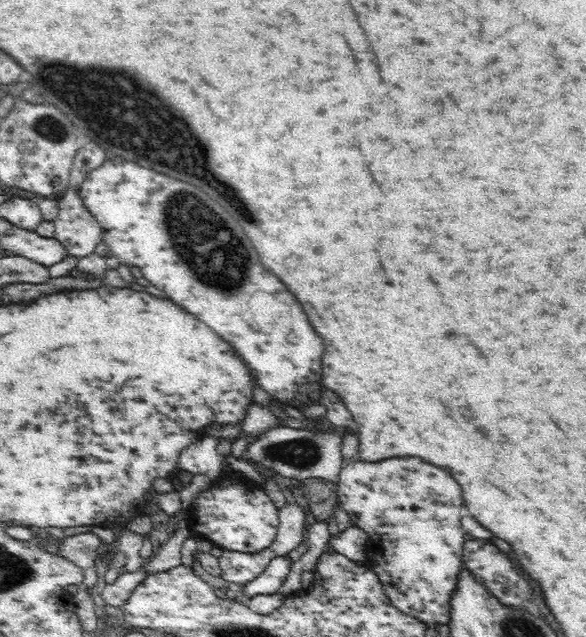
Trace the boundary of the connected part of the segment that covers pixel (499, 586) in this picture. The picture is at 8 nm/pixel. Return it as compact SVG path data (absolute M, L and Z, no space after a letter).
M471 537L471 541L463 543L463 565L469 569L466 573L473 574L473 577L477 578L477 582L481 582L481 585L485 586L486 593L497 598L497 602L501 602L501 605L523 607L525 601L533 601L531 587L515 571L513 561L503 551L499 551L494 544L491 545L490 541Z

